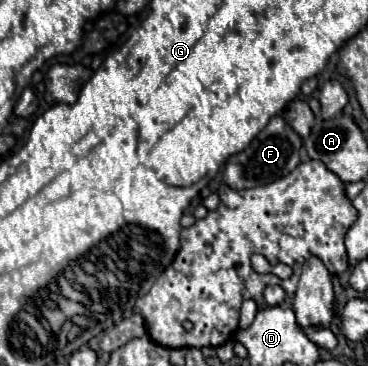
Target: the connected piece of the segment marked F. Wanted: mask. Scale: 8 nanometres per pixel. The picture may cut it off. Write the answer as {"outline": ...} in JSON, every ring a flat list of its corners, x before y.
{"outline":[[275,116,243,152,239,152,227,160,225,172,223,172,223,182,233,190,269,184,273,180,287,176,299,162,301,162,301,138,285,124,285,120,281,116]]}

